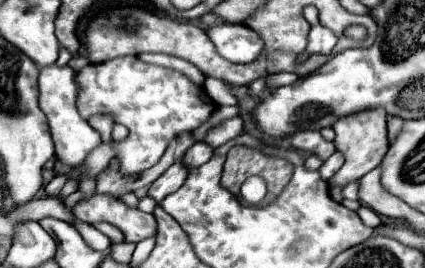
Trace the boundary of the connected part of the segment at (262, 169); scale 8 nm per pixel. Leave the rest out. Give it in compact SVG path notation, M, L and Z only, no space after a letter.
M234 146L228 152L228 160L224 164L224 174L222 174L222 186L226 190L230 190L240 202L240 186L248 176L262 176L268 184L268 194L262 202L262 206L266 206L270 200L274 200L280 190L284 188L284 184L290 180L292 174L292 164L288 160L264 154L258 148L250 148L250 146Z

